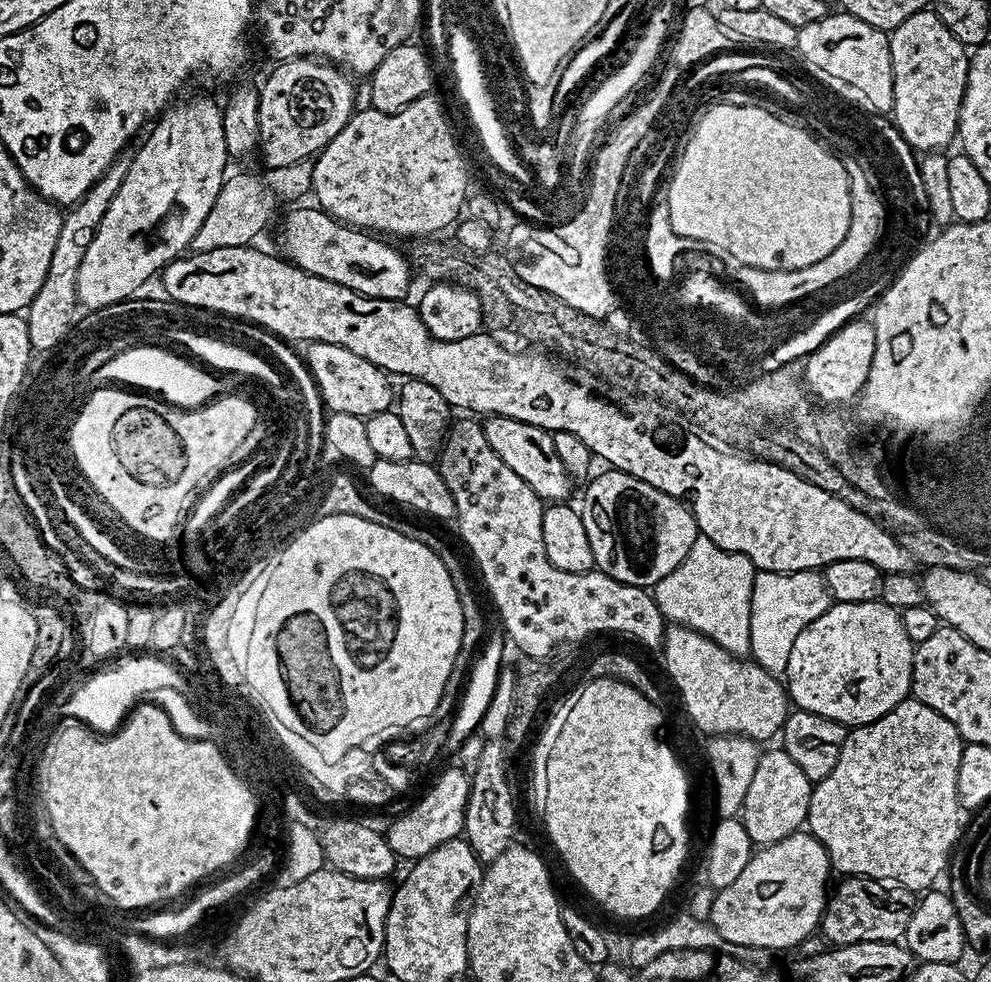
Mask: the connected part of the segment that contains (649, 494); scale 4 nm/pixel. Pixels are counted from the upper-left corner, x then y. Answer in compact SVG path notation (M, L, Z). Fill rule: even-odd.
M604 470L601 476L595 476L587 481L584 501L578 504L582 526L586 526L586 538L590 538L590 550L594 550L595 567L623 584L655 589L656 583L677 568L686 554L690 554L690 546L694 546L698 529L691 507L625 472Z

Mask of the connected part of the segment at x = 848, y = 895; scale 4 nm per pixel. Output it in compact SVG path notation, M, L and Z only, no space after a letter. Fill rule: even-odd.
M850 876L841 879L836 893L829 895L823 916L820 918L819 931L829 945L853 944L854 942L899 941L914 910L918 896L911 888L903 888L883 880L872 880L868 876Z

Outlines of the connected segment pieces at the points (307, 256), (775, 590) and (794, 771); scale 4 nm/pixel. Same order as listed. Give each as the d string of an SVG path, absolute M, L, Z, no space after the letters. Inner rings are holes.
M311 206L312 208L296 208L284 220L284 229L280 232L280 244L284 247L283 255L291 263L302 270L314 274L318 278L326 278L330 282L338 282L338 286L346 286L363 296L370 298L382 298L383 300L403 301L412 284L413 269L410 267L410 260L396 248L387 244L387 239L376 234L369 234L367 231L351 227L335 216L328 215L323 208Z
M757 571L750 598L750 656L767 672L787 673L790 650L798 634L810 626L830 607L828 588L819 571L762 572Z
M783 747L761 751L758 770L754 770L754 778L750 778L750 790L746 790L742 809L742 821L752 844L773 844L801 831L808 818L813 787L813 781L802 774L802 766L798 766Z

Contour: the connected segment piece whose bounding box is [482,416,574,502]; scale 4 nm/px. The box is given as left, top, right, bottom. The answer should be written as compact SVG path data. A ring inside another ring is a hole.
M488 416L482 427L486 434L486 442L490 442L494 454L498 454L498 458L502 458L502 462L506 462L506 466L510 466L510 470L514 470L514 474L522 478L522 482L529 484L541 500L564 502L569 499L568 491L574 484L554 450L552 433L505 416Z

